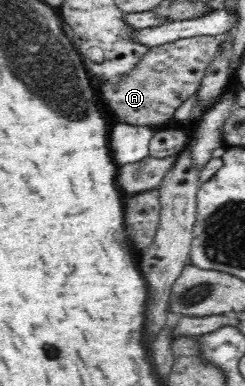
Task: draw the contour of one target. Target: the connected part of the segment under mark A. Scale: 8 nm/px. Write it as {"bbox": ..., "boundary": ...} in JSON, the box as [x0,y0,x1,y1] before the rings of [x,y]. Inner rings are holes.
{"bbox":[101,35,219,127],"boundary":[[[207,35],[182,38],[153,47],[138,67],[118,83],[104,82],[101,85],[104,107],[113,111],[123,123],[168,127],[173,123],[173,114],[179,105],[197,91],[209,63],[218,52],[219,39]]]}

